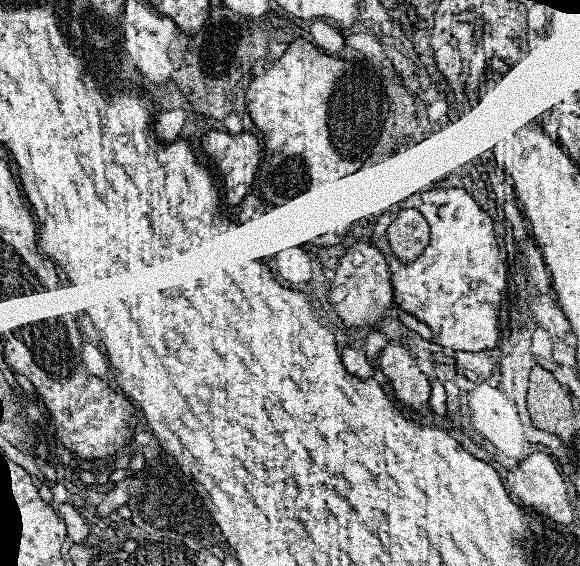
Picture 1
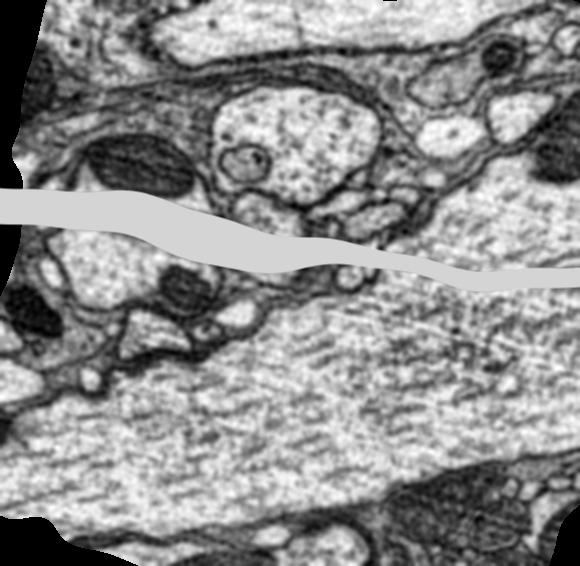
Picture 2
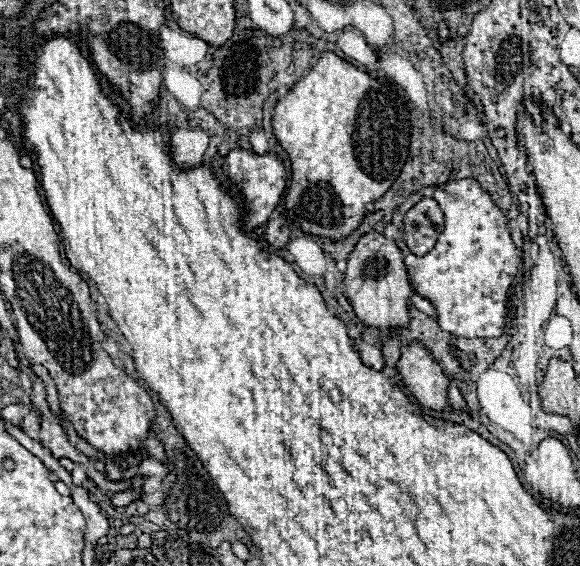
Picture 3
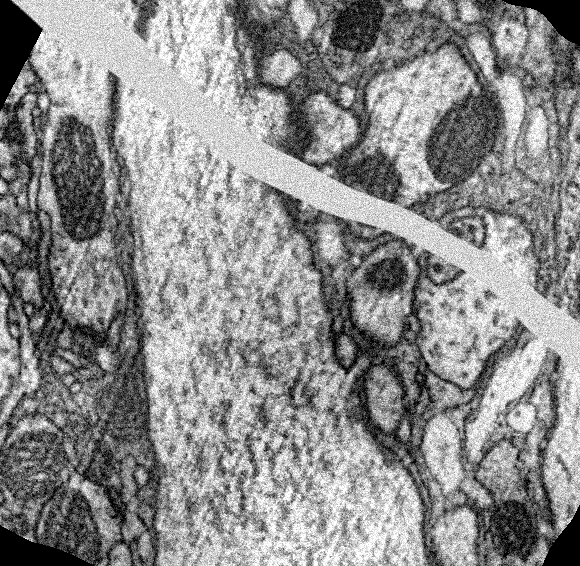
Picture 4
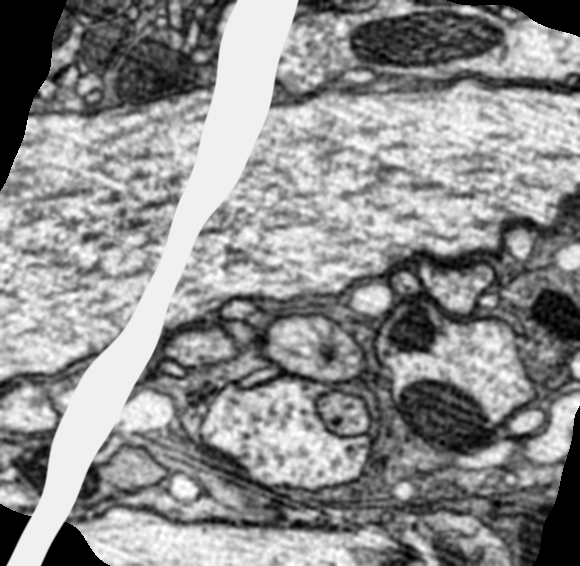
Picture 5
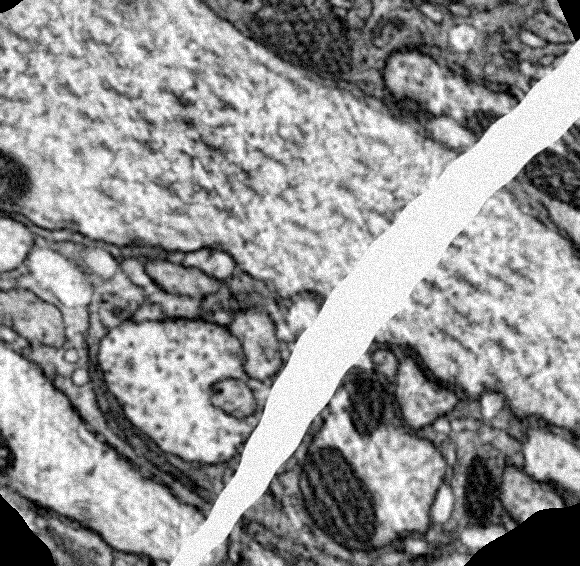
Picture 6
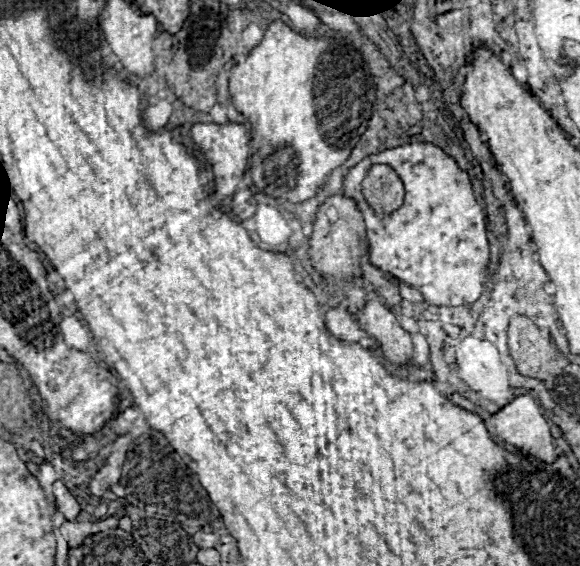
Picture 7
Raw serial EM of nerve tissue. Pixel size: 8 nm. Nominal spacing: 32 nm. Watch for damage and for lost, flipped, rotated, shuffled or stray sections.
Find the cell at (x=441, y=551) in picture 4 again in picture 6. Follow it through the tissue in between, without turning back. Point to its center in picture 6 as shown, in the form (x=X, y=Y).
(x=5, y=243)

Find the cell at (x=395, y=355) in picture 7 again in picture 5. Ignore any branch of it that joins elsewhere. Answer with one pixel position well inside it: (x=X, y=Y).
(x=190, y=349)

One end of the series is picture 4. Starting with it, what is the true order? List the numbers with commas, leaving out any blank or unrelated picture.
4, 3, 5, 1, 7, 2, 6

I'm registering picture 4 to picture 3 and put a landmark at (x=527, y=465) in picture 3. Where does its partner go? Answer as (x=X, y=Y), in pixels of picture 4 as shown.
(x=439, y=519)

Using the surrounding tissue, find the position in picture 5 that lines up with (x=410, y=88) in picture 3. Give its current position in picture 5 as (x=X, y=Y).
(x=467, y=456)

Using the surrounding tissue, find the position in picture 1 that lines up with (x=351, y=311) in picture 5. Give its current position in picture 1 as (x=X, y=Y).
(x=312, y=280)

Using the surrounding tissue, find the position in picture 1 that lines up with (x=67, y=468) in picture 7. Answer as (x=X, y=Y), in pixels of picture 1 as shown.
(x=78, y=491)

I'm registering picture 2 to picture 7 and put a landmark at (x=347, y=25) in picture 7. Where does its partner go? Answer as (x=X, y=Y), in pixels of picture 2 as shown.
(x=81, y=144)

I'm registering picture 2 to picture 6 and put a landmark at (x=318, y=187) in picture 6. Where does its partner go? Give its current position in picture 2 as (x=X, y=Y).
(x=325, y=405)

